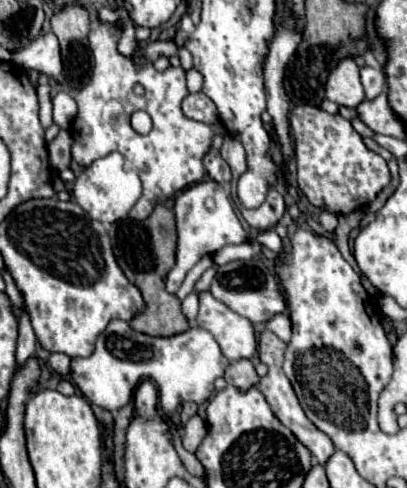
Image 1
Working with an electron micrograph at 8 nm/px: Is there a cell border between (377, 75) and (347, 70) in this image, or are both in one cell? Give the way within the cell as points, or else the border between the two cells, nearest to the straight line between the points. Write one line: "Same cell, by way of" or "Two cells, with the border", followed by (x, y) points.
Two cells, with the border (359, 68), (359, 76), (361, 77), (361, 82), (365, 91), (365, 99)

